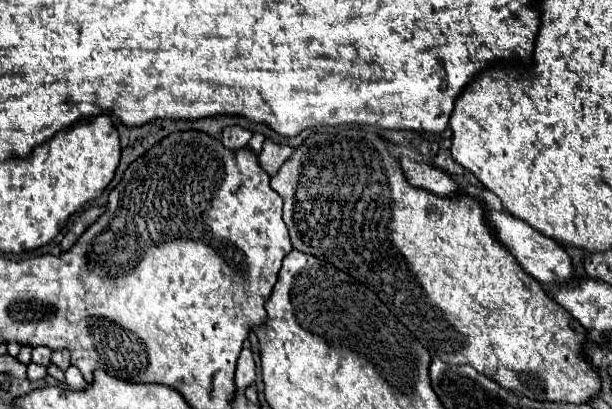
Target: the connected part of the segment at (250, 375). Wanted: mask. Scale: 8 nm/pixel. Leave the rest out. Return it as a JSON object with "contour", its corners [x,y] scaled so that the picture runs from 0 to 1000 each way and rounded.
{"contour":[[[399,851],[392,861],[389,900],[386,900],[386,944],[389,944],[389,958],[399,958],[399,949],[405,949],[408,939],[415,939],[415,929],[418,929],[418,890],[415,890],[412,861],[405,851]]]}

